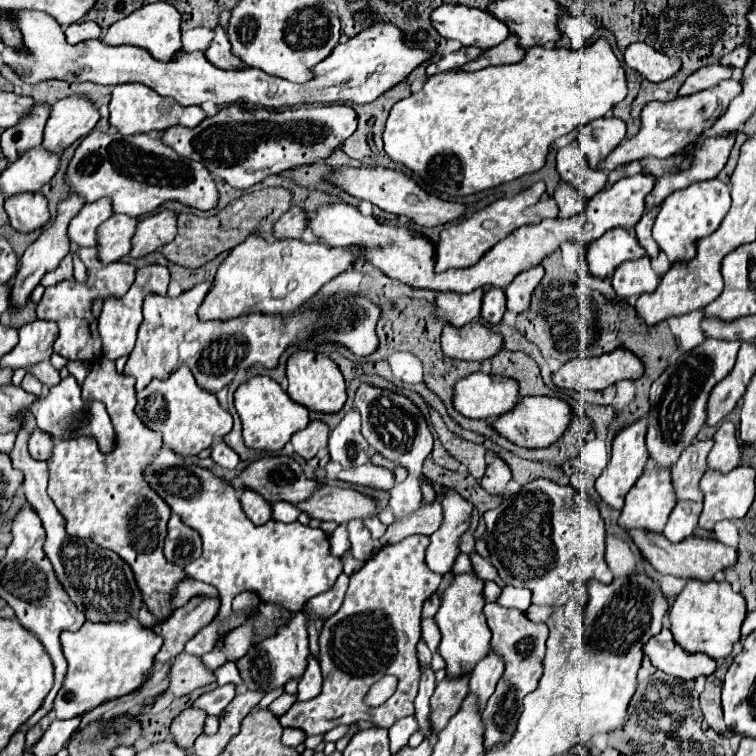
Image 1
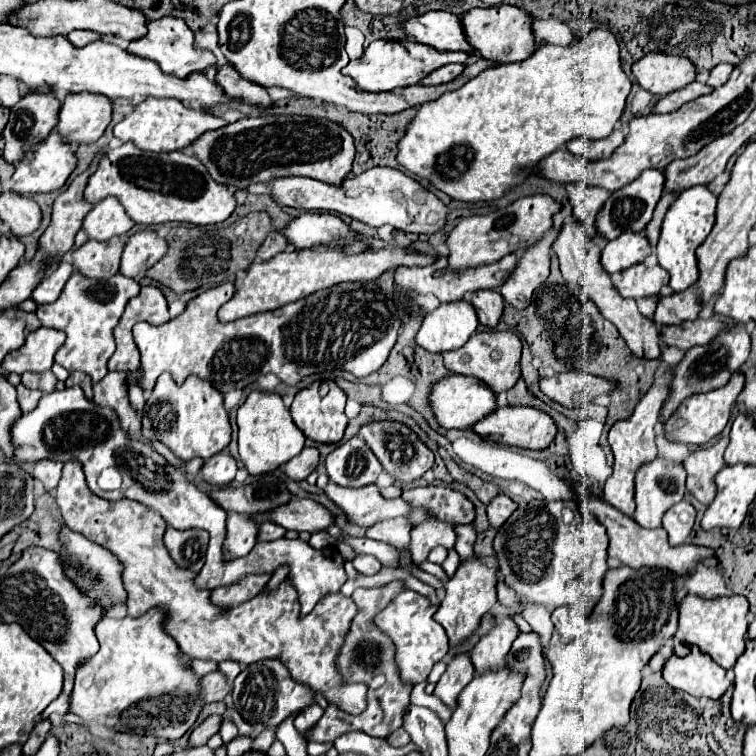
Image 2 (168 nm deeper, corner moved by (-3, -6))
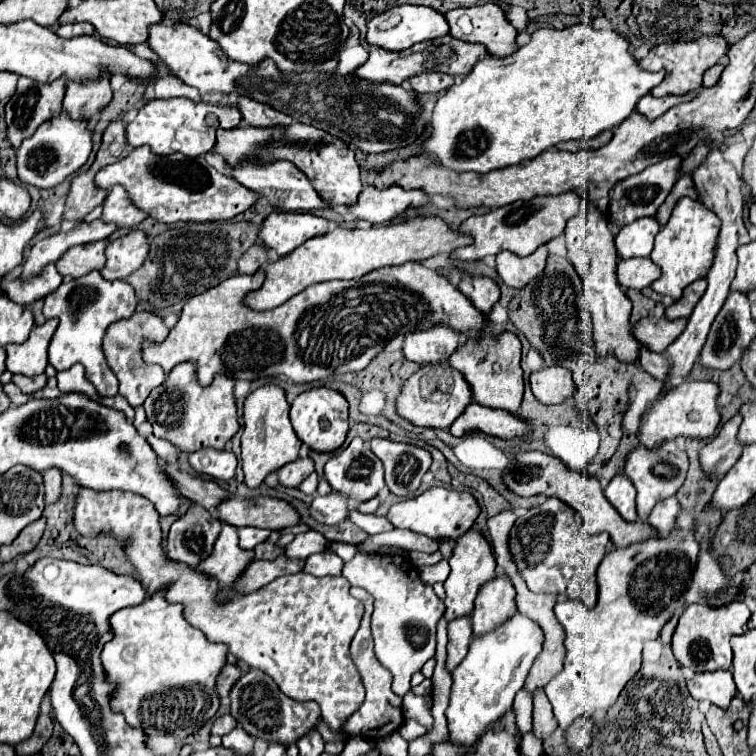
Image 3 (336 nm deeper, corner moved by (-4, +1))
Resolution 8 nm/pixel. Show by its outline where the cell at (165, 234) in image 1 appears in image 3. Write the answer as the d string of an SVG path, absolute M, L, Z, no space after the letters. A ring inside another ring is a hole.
M132 231L124 237L110 241L104 255L106 265L104 269L100 269L100 275L106 281L126 279L144 263L148 255L148 237L142 231Z

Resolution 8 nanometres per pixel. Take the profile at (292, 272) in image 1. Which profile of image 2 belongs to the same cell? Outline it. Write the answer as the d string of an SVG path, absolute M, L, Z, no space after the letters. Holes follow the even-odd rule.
M367 238L367 242L371 244L371 250L353 256L343 254L341 248L331 248L331 250L311 248L311 250L279 252L267 262L251 262L251 266L245 272L245 278L235 280L235 294L229 302L225 302L219 308L217 318L221 322L233 322L249 314L281 308L289 302L297 302L317 290L325 290L341 282L367 282L367 280L375 280L385 270L397 266L427 266L435 260L433 256L409 252L405 246L399 246L395 242L383 242L379 238Z

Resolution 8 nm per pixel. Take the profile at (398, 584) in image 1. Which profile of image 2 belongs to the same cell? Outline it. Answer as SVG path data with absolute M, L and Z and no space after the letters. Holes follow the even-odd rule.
M391 580L389 584L383 584L383 586L357 588L353 592L351 598L357 604L357 614L349 626L349 632L345 634L345 642L337 654L335 664L345 682L365 682L369 686L369 702L367 702L365 712L355 716L355 722L345 722L341 718L341 710L337 706L329 704L325 708L325 714L319 718L319 722L305 732L307 740L333 742L335 738L339 738L341 734L351 732L351 730L363 730L369 736L387 738L391 732L395 732L397 728L403 726L403 714L405 714L405 708L409 706L409 696L411 696L413 684L403 682L403 678L399 674L399 666L395 662L395 644L385 632L381 632L381 628L377 628L375 616L405 588L407 586L403 580Z

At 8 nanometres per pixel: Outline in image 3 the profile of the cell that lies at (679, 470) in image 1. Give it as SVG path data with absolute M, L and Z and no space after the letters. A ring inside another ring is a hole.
M734 415L722 429L706 443L700 451L700 463L706 473L712 475L726 475L730 467L740 459L744 443L738 441L738 429L742 423L742 415Z

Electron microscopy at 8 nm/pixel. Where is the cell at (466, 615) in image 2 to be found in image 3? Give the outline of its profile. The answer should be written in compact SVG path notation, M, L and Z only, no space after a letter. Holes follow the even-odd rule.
M468 529L462 537L456 539L452 557L448 559L450 563L450 575L444 581L444 589L446 589L446 597L444 597L444 605L446 605L446 619L452 621L456 617L464 617L472 613L472 603L476 599L476 593L480 589L482 583L490 581L492 577L496 577L494 569L496 569L496 561L490 549L490 543L484 539L484 535L480 531Z

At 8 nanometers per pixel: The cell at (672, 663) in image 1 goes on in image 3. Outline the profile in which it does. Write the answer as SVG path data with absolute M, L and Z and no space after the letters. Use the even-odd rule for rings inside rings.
M730 671L698 673L688 681L690 695L698 701L710 701L720 709L728 709L730 701L736 697L736 685Z

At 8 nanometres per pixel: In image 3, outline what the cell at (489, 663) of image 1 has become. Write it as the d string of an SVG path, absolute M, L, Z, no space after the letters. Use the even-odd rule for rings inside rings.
M498 575L484 583L476 595L472 611L474 635L496 629L496 625L502 625L508 617L512 617L512 613L516 613L514 587L506 575Z

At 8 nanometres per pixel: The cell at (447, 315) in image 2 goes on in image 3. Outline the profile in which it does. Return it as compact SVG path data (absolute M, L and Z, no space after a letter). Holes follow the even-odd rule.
M442 325L436 329L410 333L404 339L402 353L408 361L426 365L426 363L448 359L458 349L458 345L460 345L460 335L452 333L452 329Z

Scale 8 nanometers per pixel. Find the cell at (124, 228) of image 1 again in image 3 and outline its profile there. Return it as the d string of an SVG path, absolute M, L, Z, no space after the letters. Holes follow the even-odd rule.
M94 241L88 245L68 249L58 261L56 269L62 277L82 277L90 271L100 271L104 267L104 249L108 241Z

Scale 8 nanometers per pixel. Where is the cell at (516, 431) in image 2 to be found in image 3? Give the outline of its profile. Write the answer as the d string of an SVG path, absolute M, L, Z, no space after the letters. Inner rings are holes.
M470 403L464 413L450 425L450 433L454 437L462 437L466 433L480 431L484 435L494 435L500 439L512 439L526 435L530 431L530 423L520 417L512 417L502 409L488 409L476 403Z

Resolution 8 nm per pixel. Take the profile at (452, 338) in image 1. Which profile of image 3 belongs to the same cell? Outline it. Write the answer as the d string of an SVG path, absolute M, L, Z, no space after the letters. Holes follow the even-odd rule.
M504 333L500 339L468 339L466 345L460 345L448 361L464 375L466 383L472 389L474 403L492 409L504 409L512 415L518 413L518 407L522 403L524 381L520 367L520 341L514 333Z

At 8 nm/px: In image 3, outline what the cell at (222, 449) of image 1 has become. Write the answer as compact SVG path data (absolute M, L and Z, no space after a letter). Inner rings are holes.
M218 449L194 451L188 455L188 461L194 471L220 481L230 481L238 465L236 455L232 451L218 451Z

